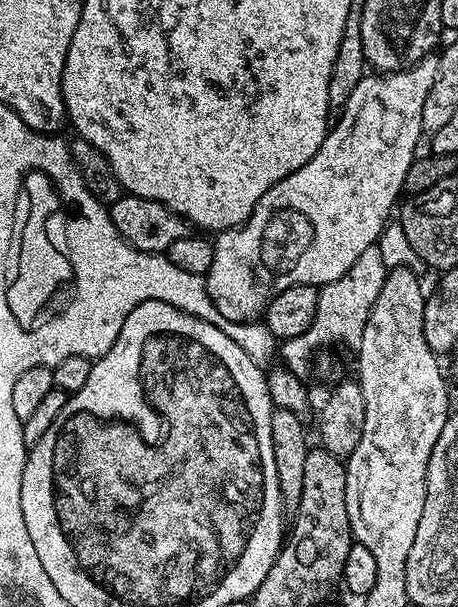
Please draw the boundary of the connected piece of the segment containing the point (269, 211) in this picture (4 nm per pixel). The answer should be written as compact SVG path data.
M428 56L408 70L396 70L394 74L375 72L363 77L357 88L353 88L353 96L343 105L339 123L328 129L327 139L317 148L317 156L297 168L297 172L285 176L285 180L273 184L257 200L257 208L253 208L242 226L222 231L214 239L213 264L205 281L209 296L223 318L229 322L254 322L277 292L294 286L320 288L339 280L365 248L380 241L387 217L390 214L392 217L400 201L399 194L404 193L405 172L415 163L419 138L424 137L421 108L425 108L425 96L433 88L438 67L438 57Z

